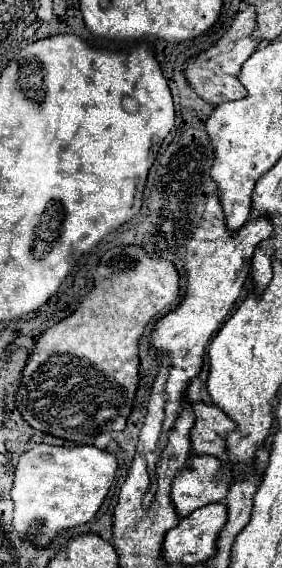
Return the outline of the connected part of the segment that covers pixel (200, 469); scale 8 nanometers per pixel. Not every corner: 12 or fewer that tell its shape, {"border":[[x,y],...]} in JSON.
{"border":[[191,456],[171,500],[181,518],[221,502],[233,472],[215,456]]}

